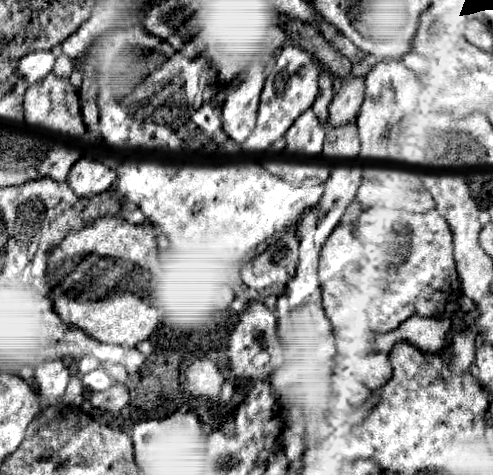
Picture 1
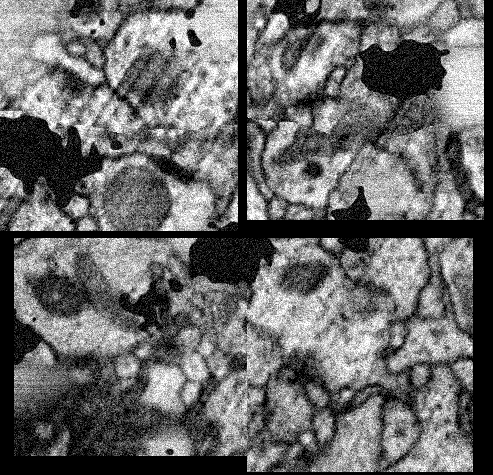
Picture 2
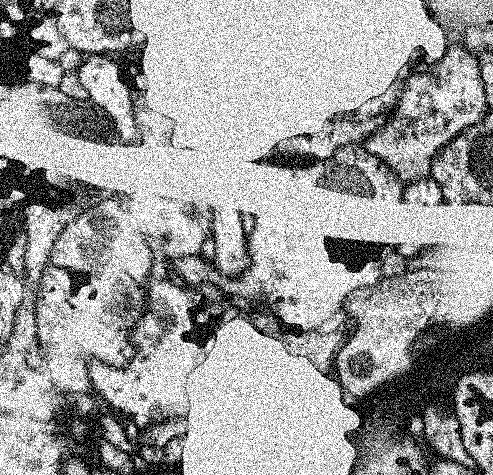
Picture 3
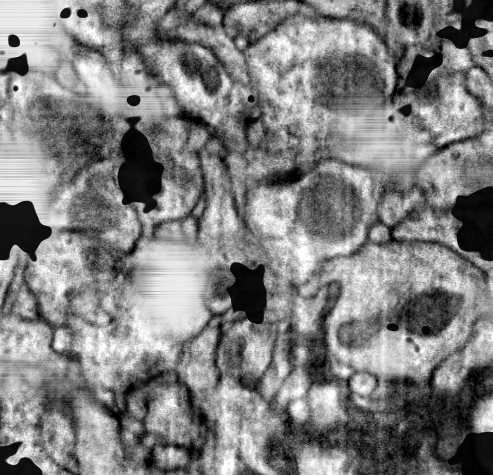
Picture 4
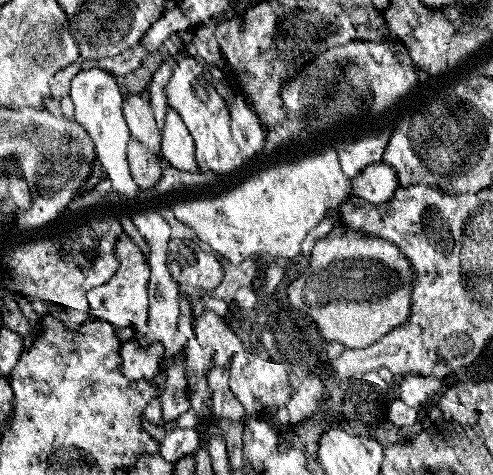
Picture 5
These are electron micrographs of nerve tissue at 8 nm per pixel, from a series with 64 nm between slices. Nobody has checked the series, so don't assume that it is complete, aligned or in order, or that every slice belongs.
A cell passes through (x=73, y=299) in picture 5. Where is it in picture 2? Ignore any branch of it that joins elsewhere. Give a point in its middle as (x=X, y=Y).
(x=386, y=264)

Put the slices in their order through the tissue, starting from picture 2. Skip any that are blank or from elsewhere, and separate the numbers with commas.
2, 4, 3, 1, 5

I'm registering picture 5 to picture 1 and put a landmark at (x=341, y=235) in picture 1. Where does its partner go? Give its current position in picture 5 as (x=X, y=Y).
(x=127, y=235)

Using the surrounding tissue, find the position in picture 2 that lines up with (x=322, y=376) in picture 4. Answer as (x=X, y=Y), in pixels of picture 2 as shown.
(x=166, y=357)

